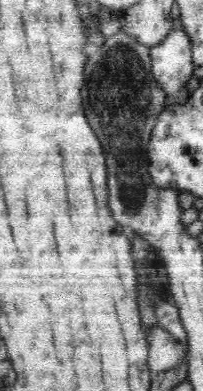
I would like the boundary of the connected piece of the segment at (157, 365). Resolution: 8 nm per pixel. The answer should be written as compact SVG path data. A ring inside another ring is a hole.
M164 327L151 330L149 344L148 366L153 375L180 366L186 358L186 345L173 339Z

